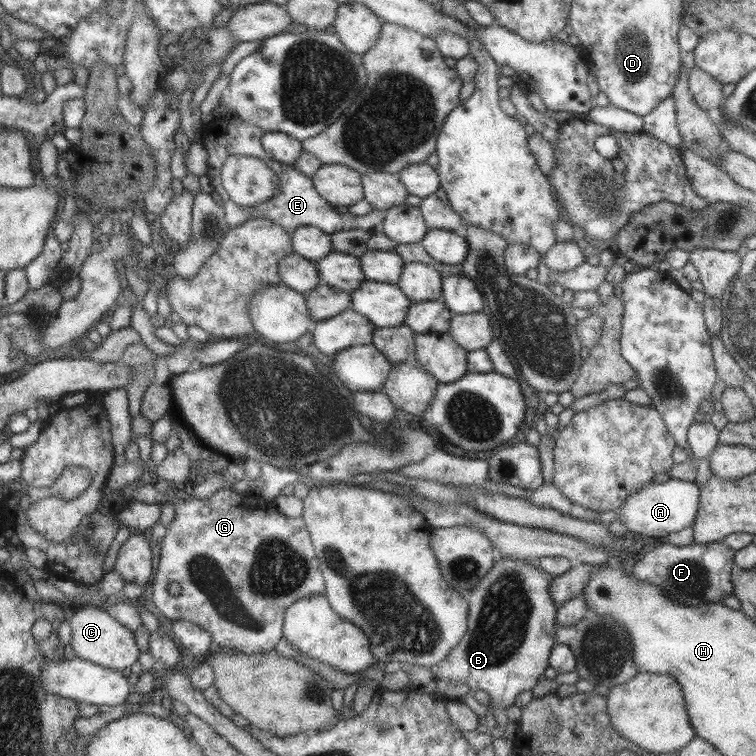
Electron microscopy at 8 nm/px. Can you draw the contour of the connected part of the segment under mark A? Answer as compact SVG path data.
M668 479L662 483L649 483L635 494L628 496L617 508L618 521L627 531L646 537L663 538L667 534L692 526L699 506L700 488L695 483Z

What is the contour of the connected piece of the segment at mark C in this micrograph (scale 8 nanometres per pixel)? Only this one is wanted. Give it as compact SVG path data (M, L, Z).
M71 606L67 621L70 623L71 629L70 647L75 657L82 658L105 669L119 672L131 667L138 659L138 654L141 651L135 644L134 634L121 626L114 618L111 618L102 607Z

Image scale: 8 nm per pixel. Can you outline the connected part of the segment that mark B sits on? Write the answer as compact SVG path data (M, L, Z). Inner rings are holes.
M501 557L467 595L465 634L441 662L429 668L429 672L436 679L454 680L455 683L465 683L473 690L484 690L490 698L487 708L501 706L507 709L513 705L517 694L533 688L537 678L543 676L544 670L549 666L548 656L551 647L555 645L553 637L557 625L554 617L557 607L547 591L547 585L552 578L535 568L533 564L531 566L530 561Z

